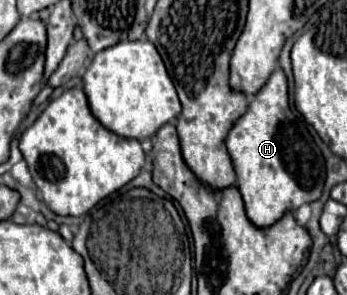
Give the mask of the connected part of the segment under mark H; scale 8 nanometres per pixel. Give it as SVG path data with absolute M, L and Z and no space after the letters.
M279 67L273 71L267 85L251 99L247 113L233 125L225 145L235 167L237 189L243 197L245 213L251 219L251 223L255 223L255 227L271 227L271 223L277 223L287 211L295 211L303 203L313 203L321 197L325 185L325 161L305 121L295 117L289 109L287 77Z

